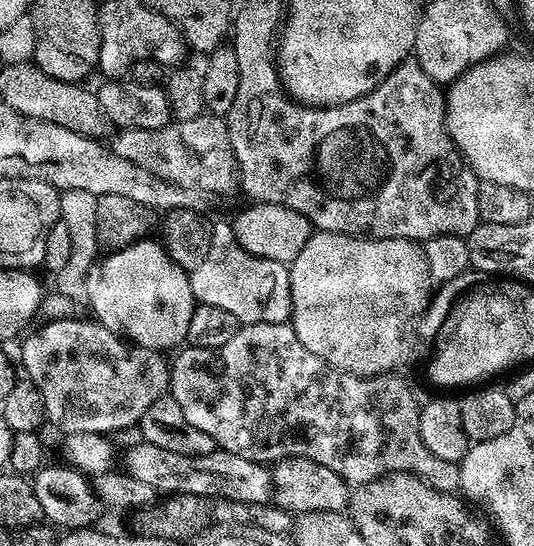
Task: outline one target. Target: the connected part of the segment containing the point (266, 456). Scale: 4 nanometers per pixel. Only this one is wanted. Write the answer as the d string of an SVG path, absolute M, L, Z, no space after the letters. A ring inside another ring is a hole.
M259 322L258 324L242 324L237 332L224 346L218 348L190 348L182 347L172 357L169 370L169 391L175 402L179 402L179 410L187 417L191 426L203 430L203 434L211 434L211 438L217 443L222 452L239 454L239 458L247 458L251 462L269 466L279 460L286 460L291 456L305 458L311 462L319 462L319 466L327 466L327 470L335 470L351 486L367 486L376 480L382 480L385 476L396 476L404 474L415 476L427 486L431 486L440 492L456 493L461 487L461 466L451 462L443 462L443 458L435 458L427 446L423 446L423 434L419 434L419 400L413 397L411 389L405 385L405 380L398 374L382 374L379 376L356 376L350 372L340 372L339 369L331 367L319 354L311 354L303 342L299 342L299 334L295 334L292 323L276 324L275 322Z

